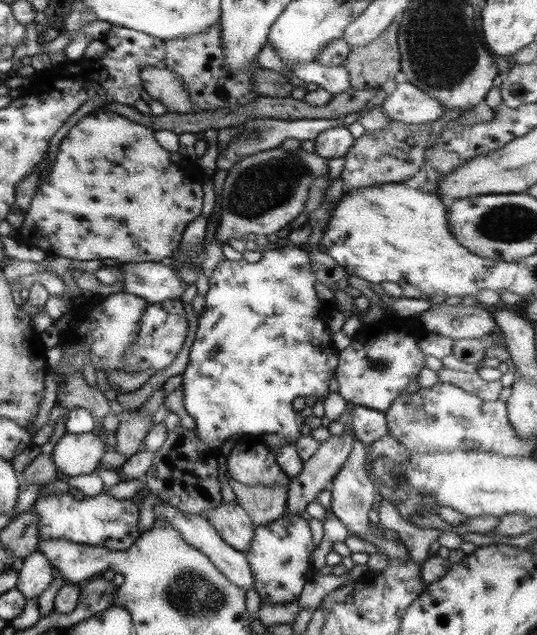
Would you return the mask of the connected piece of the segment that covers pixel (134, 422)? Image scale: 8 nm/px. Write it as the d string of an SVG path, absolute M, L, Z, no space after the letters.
M117 408L120 426L116 433L116 443L118 444L115 450L119 455L124 455L129 460L140 450L145 437L151 431L152 418L142 416L142 410L128 409L121 410Z

